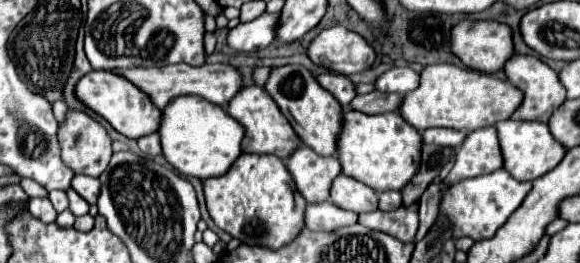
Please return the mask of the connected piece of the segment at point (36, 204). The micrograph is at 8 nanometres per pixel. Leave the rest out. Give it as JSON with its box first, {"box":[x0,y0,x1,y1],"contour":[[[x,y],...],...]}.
{"box":[27,198,57,222],"contour":[[[31,198],[27,210],[43,222],[55,222],[55,218],[57,218],[57,210],[49,202],[49,198]]]}

